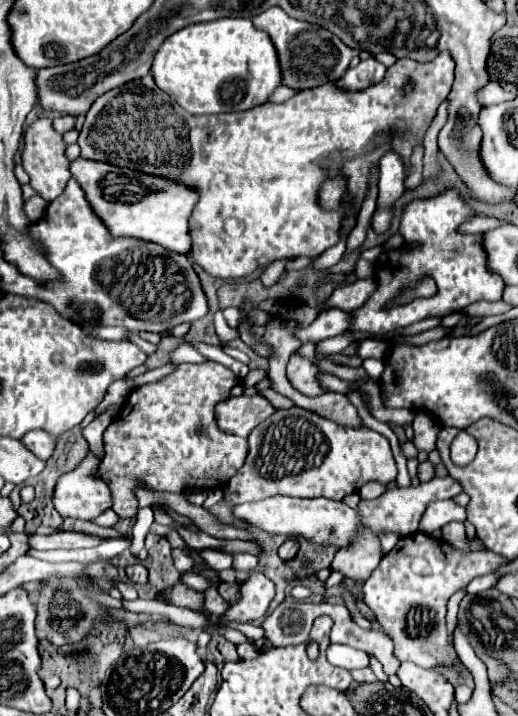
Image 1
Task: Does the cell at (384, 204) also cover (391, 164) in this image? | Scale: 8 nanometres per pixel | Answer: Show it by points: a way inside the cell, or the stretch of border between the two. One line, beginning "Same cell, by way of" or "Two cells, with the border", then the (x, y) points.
Same cell, by way of (386, 184)

